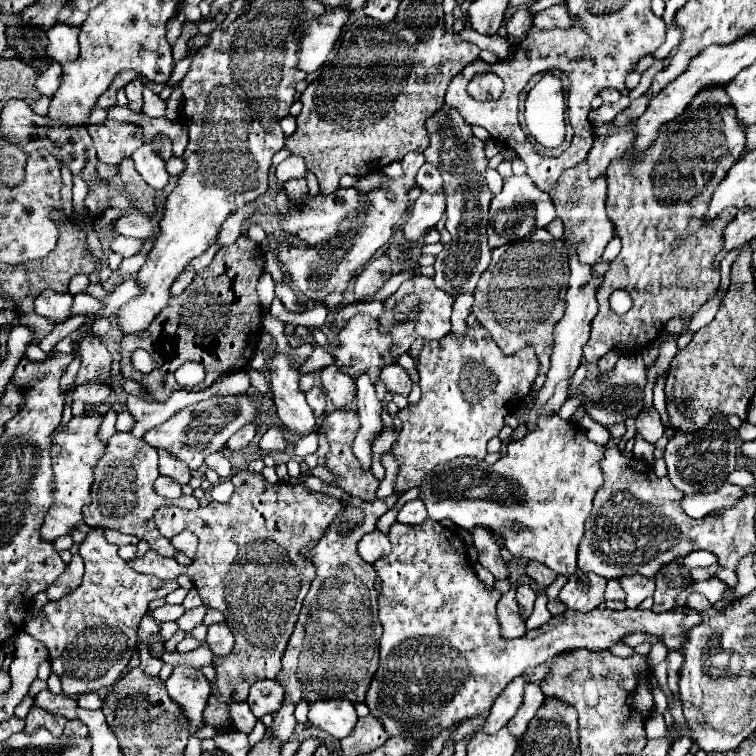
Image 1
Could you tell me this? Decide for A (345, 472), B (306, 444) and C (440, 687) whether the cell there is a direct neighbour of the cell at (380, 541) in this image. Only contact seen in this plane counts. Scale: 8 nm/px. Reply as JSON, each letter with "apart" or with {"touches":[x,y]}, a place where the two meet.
{"A":"apart","B":"apart","C":{"touches":[388,553]}}

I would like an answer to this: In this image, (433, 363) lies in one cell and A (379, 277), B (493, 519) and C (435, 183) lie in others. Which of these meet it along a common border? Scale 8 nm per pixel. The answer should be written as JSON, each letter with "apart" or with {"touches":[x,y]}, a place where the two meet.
{"A":"apart","B":{"touches":[448,461]},"C":"apart"}

